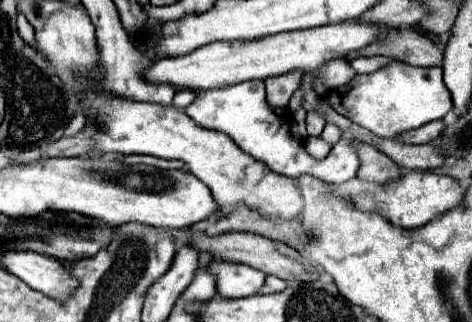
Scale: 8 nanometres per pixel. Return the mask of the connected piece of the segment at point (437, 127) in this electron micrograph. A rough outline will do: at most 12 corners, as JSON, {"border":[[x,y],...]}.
{"border":[[434,120],[404,132],[398,140],[406,144],[428,144],[444,132],[446,124]]}

